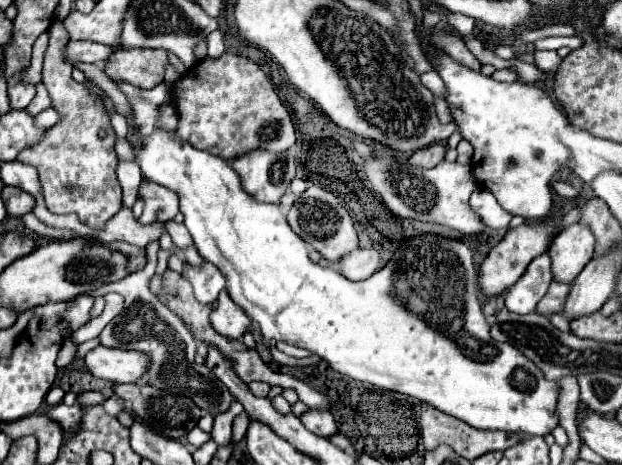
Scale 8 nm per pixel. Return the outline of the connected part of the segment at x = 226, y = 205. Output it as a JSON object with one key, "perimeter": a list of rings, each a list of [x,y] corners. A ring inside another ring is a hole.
{"perimeter":[[[116,82],[118,90],[128,98],[128,104],[130,104],[130,114],[126,116],[128,120],[128,126],[130,128],[136,128],[138,136],[140,136],[140,146],[132,146],[132,152],[134,152],[134,160],[138,162],[140,170],[142,170],[142,176],[152,180],[152,182],[158,182],[160,186],[166,186],[168,190],[176,192],[178,198],[180,198],[180,212],[184,214],[184,226],[188,228],[192,240],[194,240],[194,246],[196,250],[200,252],[200,256],[206,260],[206,262],[212,262],[224,276],[226,276],[226,286],[228,286],[228,294],[230,298],[240,306],[244,308],[244,312],[258,322],[260,326],[260,332],[266,340],[282,340],[286,344],[292,344],[292,346],[300,346],[300,348],[306,348],[310,350],[312,354],[320,356],[322,360],[326,360],[330,364],[332,370],[340,372],[342,376],[348,376],[352,380],[360,380],[360,382],[368,382],[368,384],[374,384],[378,388],[384,388],[384,390],[394,390],[394,392],[400,392],[400,394],[406,394],[406,396],[412,396],[416,400],[422,400],[424,404],[430,404],[434,408],[438,408],[440,412],[448,414],[448,416],[454,416],[474,428],[480,428],[480,430],[504,430],[504,432],[524,432],[524,434],[532,434],[532,436],[544,436],[548,434],[556,424],[558,424],[558,416],[556,416],[556,400],[558,400],[558,392],[560,392],[560,386],[556,382],[548,382],[544,380],[542,372],[526,358],[522,356],[514,346],[510,344],[502,344],[502,342],[496,342],[492,340],[490,336],[490,324],[486,322],[486,316],[482,312],[482,302],[480,302],[480,286],[478,286],[478,268],[474,264],[474,256],[472,256],[472,250],[462,242],[462,240],[454,240],[454,238],[444,238],[440,234],[422,234],[422,236],[416,236],[416,238],[410,238],[406,240],[392,256],[392,260],[378,272],[374,272],[368,280],[362,280],[362,282],[350,282],[348,278],[344,278],[338,270],[334,268],[324,268],[320,264],[314,264],[310,258],[308,258],[308,248],[304,244],[304,240],[292,232],[292,228],[288,226],[286,222],[286,216],[284,212],[280,210],[278,204],[264,204],[264,202],[258,202],[254,200],[250,194],[244,192],[242,188],[242,182],[240,178],[236,176],[236,172],[228,166],[226,160],[214,156],[214,154],[208,154],[208,152],[202,152],[202,150],[196,150],[192,144],[188,144],[186,140],[178,140],[176,132],[174,130],[162,130],[158,126],[158,118],[162,114],[162,106],[170,102],[170,92],[166,88],[166,84],[158,84],[156,88],[152,90],[144,90],[144,88],[138,88],[138,86],[132,86],[128,82]]]}

